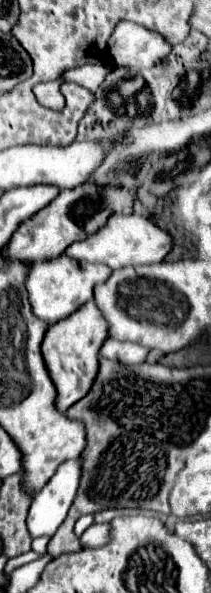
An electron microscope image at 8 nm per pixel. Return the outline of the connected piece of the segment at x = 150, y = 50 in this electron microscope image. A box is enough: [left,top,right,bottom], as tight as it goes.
[110,22,170,66]

